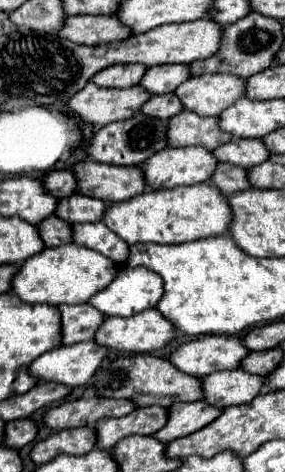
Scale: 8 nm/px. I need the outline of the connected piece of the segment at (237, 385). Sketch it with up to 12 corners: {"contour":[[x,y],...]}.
{"contour":[[244,369],[218,371],[202,379],[210,405],[250,403],[266,377]]}

